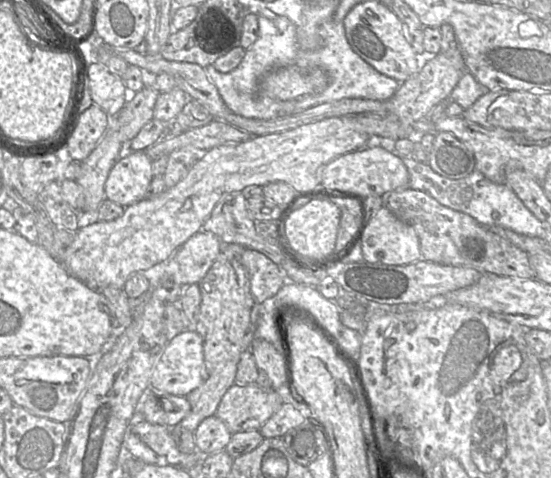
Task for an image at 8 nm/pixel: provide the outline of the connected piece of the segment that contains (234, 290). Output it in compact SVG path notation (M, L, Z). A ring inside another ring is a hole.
M223 244L218 257L205 277L198 283L201 303L196 331L203 338L203 352L207 378L201 386L185 397L191 409L178 425L194 432L200 422L216 414L224 394L235 384L237 366L242 353L250 350L256 339L261 305L253 297L246 268L241 263L245 247L239 244Z

